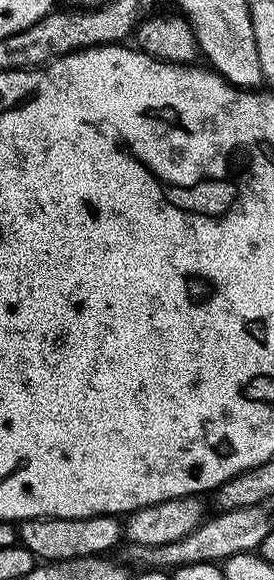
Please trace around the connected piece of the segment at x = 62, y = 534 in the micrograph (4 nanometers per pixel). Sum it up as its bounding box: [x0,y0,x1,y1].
[17,514,124,564]

